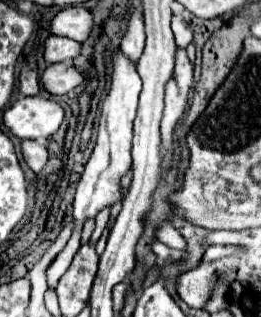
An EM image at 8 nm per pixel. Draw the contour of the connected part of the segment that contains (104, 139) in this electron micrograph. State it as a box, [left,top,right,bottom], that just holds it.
[47,49,141,283]

